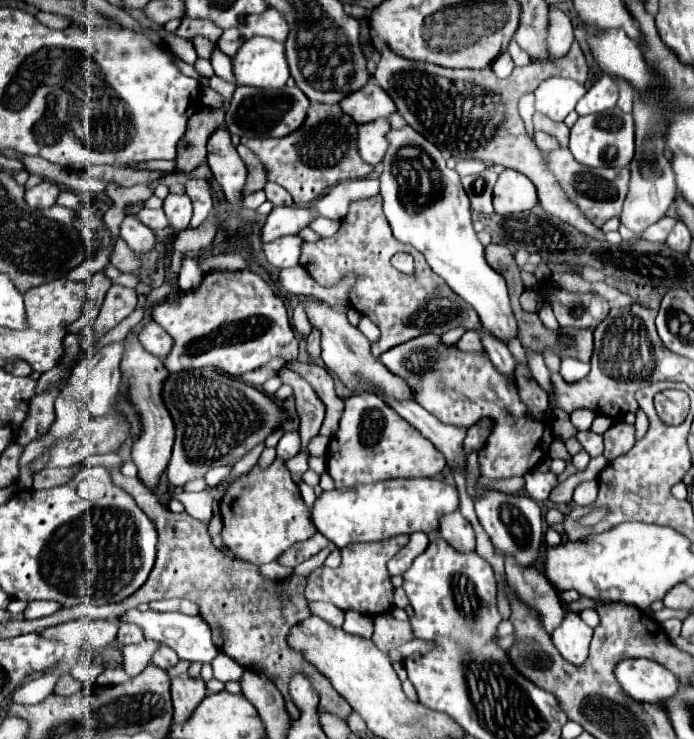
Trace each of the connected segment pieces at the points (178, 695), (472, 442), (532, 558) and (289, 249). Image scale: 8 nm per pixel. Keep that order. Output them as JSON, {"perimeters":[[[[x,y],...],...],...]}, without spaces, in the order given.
{"perimeters":[[[[179,676],[171,680],[171,698],[173,698],[173,708],[175,708],[175,722],[187,720],[189,712],[205,698],[207,688],[201,678],[191,678],[191,676]]],[[[481,420],[475,426],[471,426],[467,430],[465,440],[463,440],[463,450],[465,452],[473,452],[473,450],[479,452],[485,446],[485,440],[487,440],[489,432],[491,432],[491,422],[489,420]]],[[[477,484],[477,490],[483,492],[483,498],[475,502],[475,512],[489,534],[495,550],[499,550],[503,556],[511,556],[517,566],[531,568],[541,558],[541,540],[543,540],[543,516],[541,508],[525,494],[503,494],[495,490],[483,490]]],[[[293,234],[293,236],[281,236],[269,244],[263,244],[263,254],[267,264],[279,270],[295,266],[301,252],[301,242],[303,240],[297,234]]]]}

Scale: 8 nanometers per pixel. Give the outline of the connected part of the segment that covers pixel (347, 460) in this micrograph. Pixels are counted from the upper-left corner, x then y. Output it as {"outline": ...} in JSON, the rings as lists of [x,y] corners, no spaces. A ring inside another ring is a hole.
{"outline":[[[351,394],[345,400],[339,430],[331,438],[327,450],[327,472],[333,478],[335,488],[355,488],[359,484],[375,484],[393,478],[433,478],[445,466],[445,456],[375,394]]]}

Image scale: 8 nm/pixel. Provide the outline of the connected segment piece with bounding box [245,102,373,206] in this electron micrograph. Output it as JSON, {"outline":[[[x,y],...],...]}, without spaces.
{"outline":[[[311,104],[299,130],[283,138],[249,140],[245,146],[265,160],[269,180],[283,186],[299,206],[307,206],[341,180],[363,178],[373,172],[373,166],[363,162],[357,152],[357,124],[341,110],[339,104]]]}

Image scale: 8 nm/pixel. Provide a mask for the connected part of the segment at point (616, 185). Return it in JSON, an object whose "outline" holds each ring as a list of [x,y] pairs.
{"outline":[[[559,148],[549,154],[545,152],[545,156],[549,160],[551,172],[557,176],[565,194],[585,212],[585,216],[589,216],[589,220],[593,220],[593,224],[601,226],[605,220],[621,214],[621,206],[627,196],[629,176],[631,176],[631,170],[627,166],[625,168],[585,168],[573,158],[569,148]]]}

